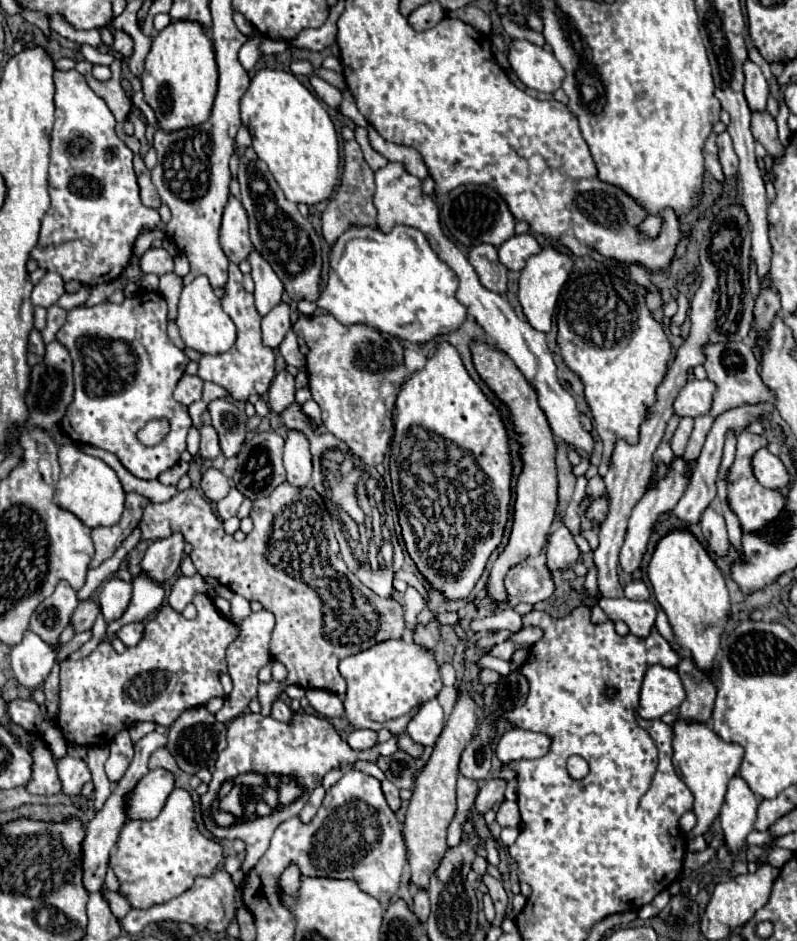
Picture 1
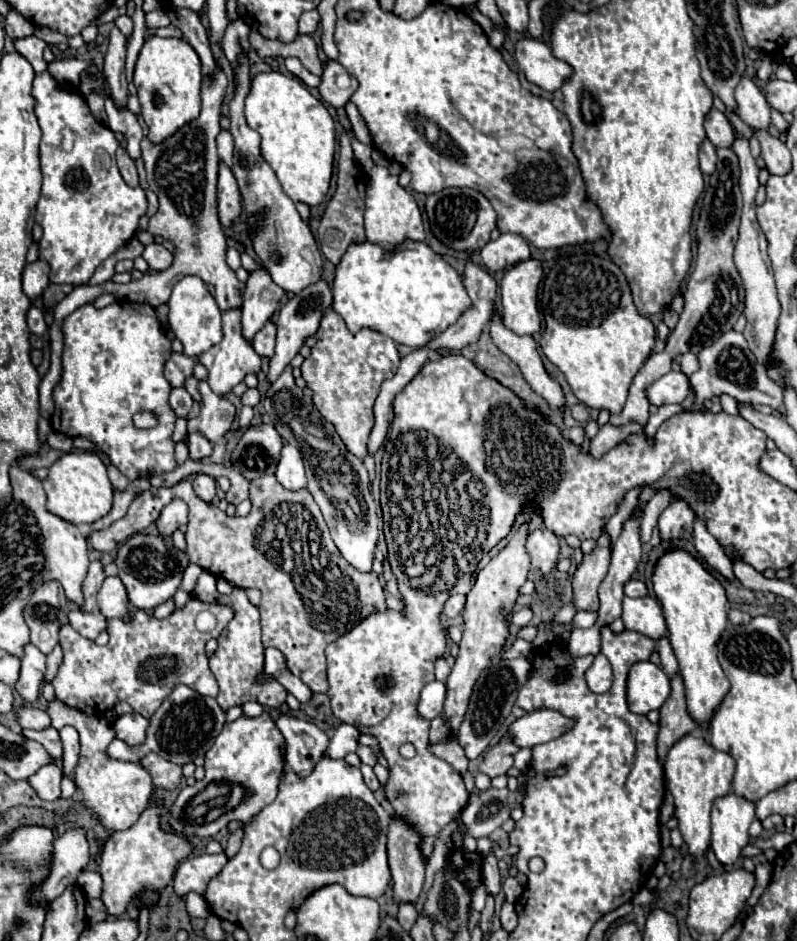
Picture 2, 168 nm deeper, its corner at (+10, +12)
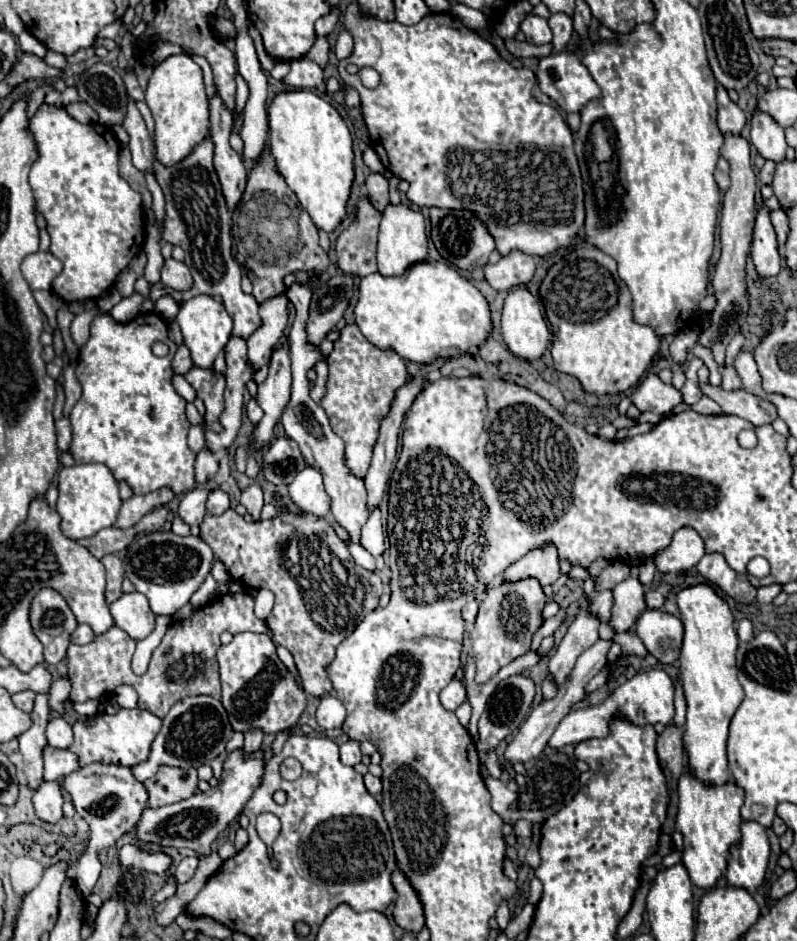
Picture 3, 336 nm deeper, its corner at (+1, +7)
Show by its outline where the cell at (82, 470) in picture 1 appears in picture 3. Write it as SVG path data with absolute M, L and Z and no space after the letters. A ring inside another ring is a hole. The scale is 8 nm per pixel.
M76 464L62 468L58 474L58 492L56 510L62 518L62 532L70 540L90 538L98 530L114 526L122 500L118 496L118 482L104 464Z

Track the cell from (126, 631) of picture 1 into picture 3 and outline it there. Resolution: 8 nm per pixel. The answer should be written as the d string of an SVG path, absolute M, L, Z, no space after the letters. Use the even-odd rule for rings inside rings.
M78 624L78 628L70 634L70 642L72 644L88 644L90 640L94 640L94 632L86 624Z

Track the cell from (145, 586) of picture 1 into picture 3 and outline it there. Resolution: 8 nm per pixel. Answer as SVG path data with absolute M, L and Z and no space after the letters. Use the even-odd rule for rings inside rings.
M150 532L136 538L128 546L124 568L136 590L148 598L152 612L172 616L176 610L190 602L190 596L210 574L212 564L214 552L202 538L176 536L174 532Z

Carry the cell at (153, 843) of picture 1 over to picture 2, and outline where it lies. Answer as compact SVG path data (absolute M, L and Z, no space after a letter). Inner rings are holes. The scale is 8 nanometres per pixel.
M163 801L151 803L141 817L137 819L135 825L131 825L125 831L113 831L103 847L103 861L99 865L99 873L103 877L103 903L107 907L109 915L123 915L127 903L139 895L145 889L155 889L155 891L163 891L179 863L189 857L193 853L193 843L177 833L167 833L161 829L161 817L163 817L165 805Z

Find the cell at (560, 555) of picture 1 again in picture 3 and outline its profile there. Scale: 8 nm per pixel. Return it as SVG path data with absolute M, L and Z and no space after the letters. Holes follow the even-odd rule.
M554 546L536 548L504 572L504 582L518 582L524 578L536 578L542 586L554 584L560 578L558 562L560 560L558 560L558 552Z

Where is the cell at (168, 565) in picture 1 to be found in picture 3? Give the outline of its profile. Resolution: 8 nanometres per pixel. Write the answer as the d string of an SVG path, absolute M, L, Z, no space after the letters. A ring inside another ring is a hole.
M194 488L188 490L180 502L178 508L178 516L186 522L186 524L202 524L204 516L206 516L206 500L208 500L210 490L206 488Z

